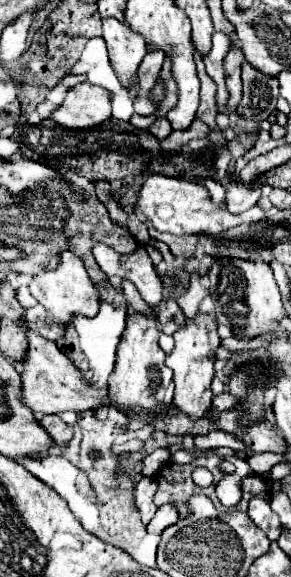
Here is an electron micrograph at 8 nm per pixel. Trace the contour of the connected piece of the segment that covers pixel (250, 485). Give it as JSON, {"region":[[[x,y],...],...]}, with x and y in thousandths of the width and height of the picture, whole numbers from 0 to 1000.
{"region":[[[880,823],[838,827],[838,830],[832,830],[832,865],[825,865],[825,872],[811,875],[811,882],[845,886],[845,882],[852,882],[852,868],[859,868],[859,861],[866,861],[866,858],[928,861],[928,854],[914,851],[914,830],[880,827]]]}

